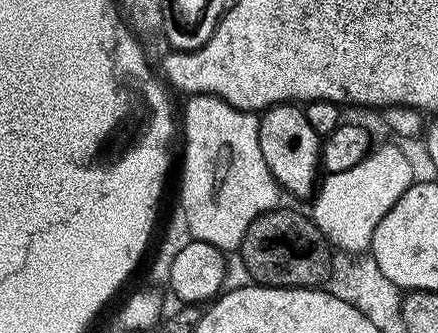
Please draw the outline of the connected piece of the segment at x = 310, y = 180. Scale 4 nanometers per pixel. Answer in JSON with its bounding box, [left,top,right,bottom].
[259,104,322,199]

